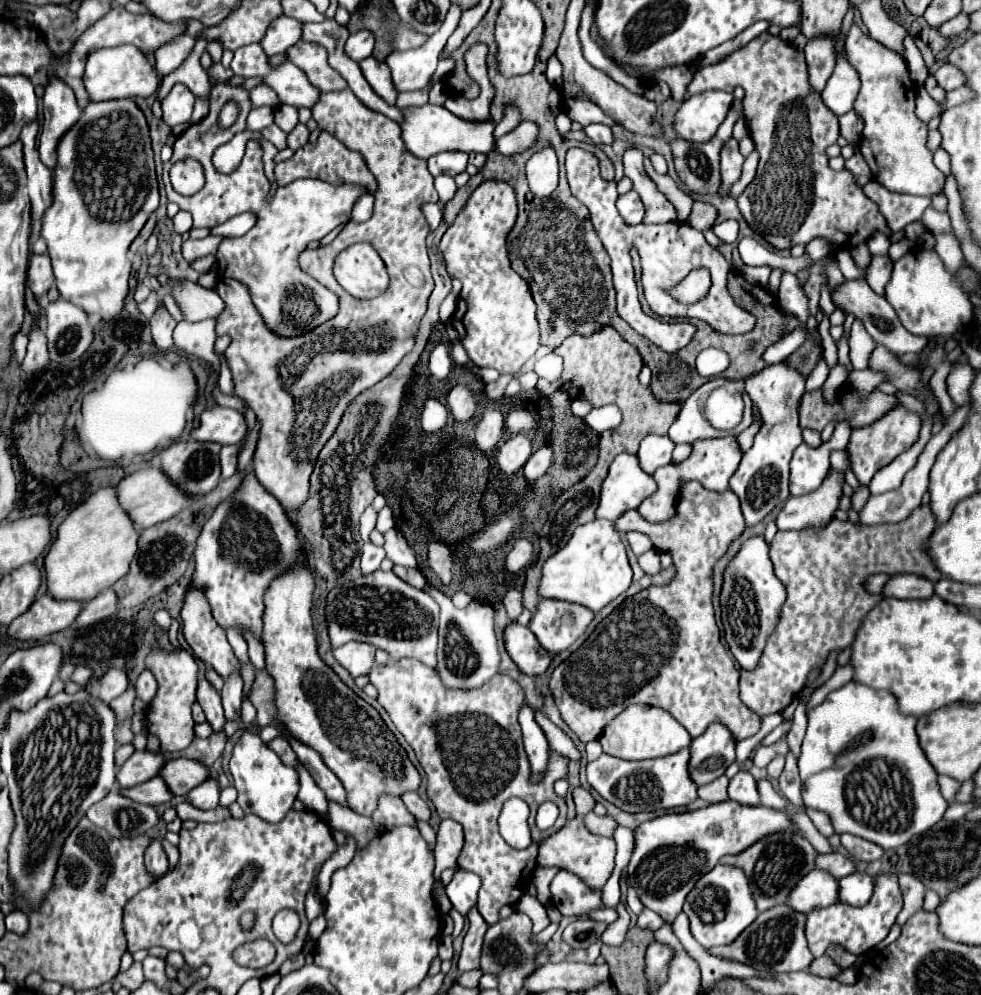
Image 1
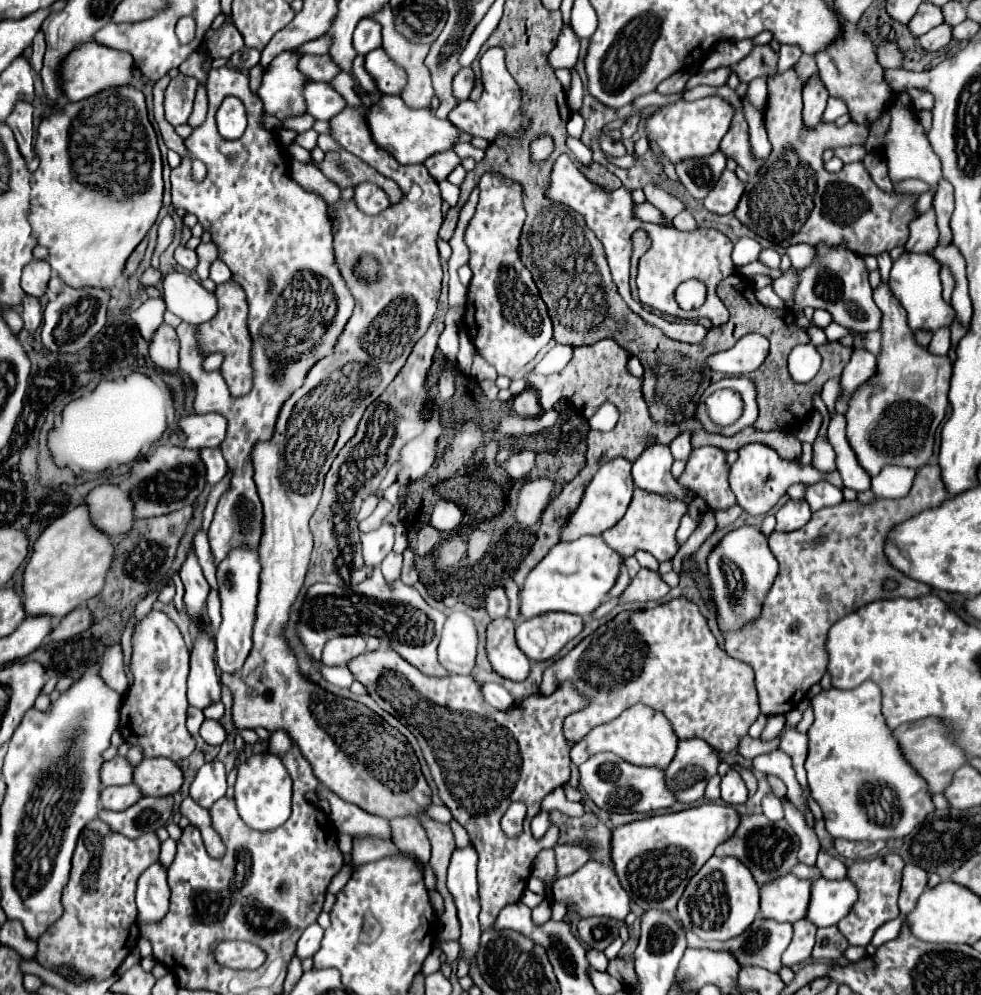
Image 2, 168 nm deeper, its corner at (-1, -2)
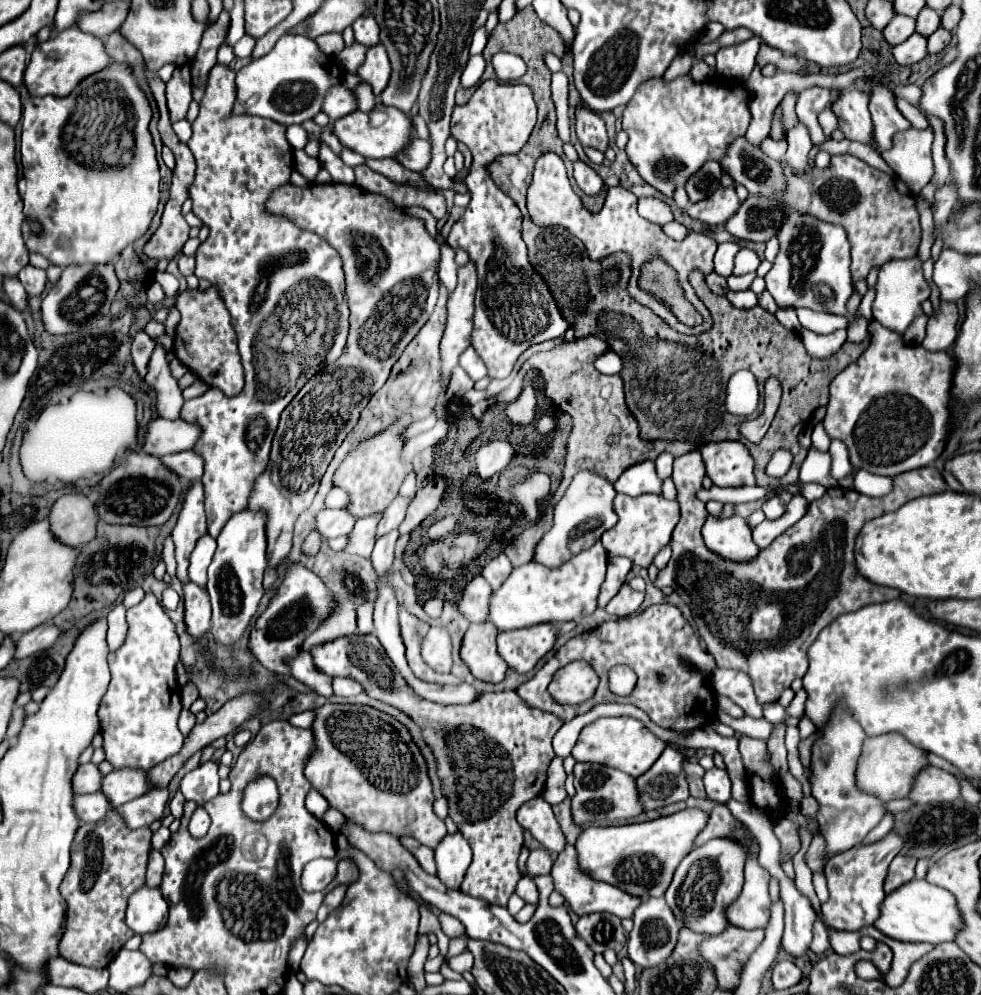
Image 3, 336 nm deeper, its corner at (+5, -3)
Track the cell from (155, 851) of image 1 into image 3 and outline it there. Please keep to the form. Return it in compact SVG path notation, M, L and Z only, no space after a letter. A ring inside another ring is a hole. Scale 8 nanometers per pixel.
M140 888L128 902L126 924L134 934L150 934L160 930L168 920L168 904L158 888Z

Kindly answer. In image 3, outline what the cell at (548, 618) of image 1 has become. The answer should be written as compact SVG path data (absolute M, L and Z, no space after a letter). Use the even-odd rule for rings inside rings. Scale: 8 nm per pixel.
M536 624L522 630L500 632L496 638L498 654L504 658L510 670L526 674L546 652L552 650L556 632L558 630L552 624Z

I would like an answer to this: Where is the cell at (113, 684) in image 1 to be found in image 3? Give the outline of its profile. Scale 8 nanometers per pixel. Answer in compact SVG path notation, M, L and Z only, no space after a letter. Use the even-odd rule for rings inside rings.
M116 604L114 610L108 614L108 646L110 650L120 648L120 644L124 644L124 636L128 632L128 624L126 624L126 608L124 604Z

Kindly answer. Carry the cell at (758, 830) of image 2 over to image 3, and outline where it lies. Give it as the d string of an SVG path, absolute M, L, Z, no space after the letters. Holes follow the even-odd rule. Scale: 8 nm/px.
M716 804L708 812L708 824L700 832L700 836L696 836L696 846L704 844L712 838L720 838L720 836L728 836L728 838L746 842L746 846L750 846L750 840L746 840L746 836L744 836L742 824L730 814L730 810L724 804Z

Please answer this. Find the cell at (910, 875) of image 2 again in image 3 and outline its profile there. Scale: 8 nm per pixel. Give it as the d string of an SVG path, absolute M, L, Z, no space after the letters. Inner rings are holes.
M896 856L888 868L888 876L884 882L884 892L890 894L894 892L898 886L910 882L914 878L914 866L916 866L916 858L914 856Z

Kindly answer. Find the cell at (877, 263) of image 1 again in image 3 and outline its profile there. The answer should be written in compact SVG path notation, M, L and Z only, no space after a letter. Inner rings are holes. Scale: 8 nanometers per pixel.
M870 322L872 346L830 384L824 430L848 448L850 464L870 474L896 476L930 466L944 450L950 432L952 372L956 362L946 352L928 352L920 344L906 348L900 334Z

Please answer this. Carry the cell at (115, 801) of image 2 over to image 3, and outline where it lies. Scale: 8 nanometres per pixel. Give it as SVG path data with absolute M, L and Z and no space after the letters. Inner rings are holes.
M94 792L94 794L84 794L84 796L74 796L74 804L76 808L76 816L80 816L80 824L88 824L88 822L98 822L106 816L106 812L112 808L108 804L108 800L104 798L102 792Z

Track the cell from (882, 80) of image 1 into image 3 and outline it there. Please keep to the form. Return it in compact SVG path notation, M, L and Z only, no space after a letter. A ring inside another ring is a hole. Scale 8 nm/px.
M910 128L894 136L894 146L882 154L886 164L904 180L912 194L918 194L934 174L932 128Z

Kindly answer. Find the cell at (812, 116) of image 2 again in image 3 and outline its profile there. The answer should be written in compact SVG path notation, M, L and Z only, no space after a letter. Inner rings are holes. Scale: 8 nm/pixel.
M798 122L798 126L792 128L786 134L786 140L788 140L788 152L784 154L784 162L794 172L804 172L810 166L808 152L812 148L812 142L810 142L810 136L808 136L806 126L802 122Z

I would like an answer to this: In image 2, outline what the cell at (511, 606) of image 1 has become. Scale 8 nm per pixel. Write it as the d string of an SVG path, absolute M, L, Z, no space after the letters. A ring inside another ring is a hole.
M502 587L490 589L486 593L486 611L490 613L492 619L508 615L508 599L506 599L506 593Z

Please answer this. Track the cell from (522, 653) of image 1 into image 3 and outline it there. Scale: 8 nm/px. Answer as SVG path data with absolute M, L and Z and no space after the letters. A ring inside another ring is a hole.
M492 622L470 624L460 644L460 658L474 678L482 682L502 682L508 666L496 652L498 630Z

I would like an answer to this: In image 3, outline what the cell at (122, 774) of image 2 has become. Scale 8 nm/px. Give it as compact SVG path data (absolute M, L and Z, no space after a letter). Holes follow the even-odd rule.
M82 764L76 770L76 776L72 780L72 790L76 794L90 794L90 792L98 792L100 790L100 782L102 782L102 774L98 770L96 764Z

